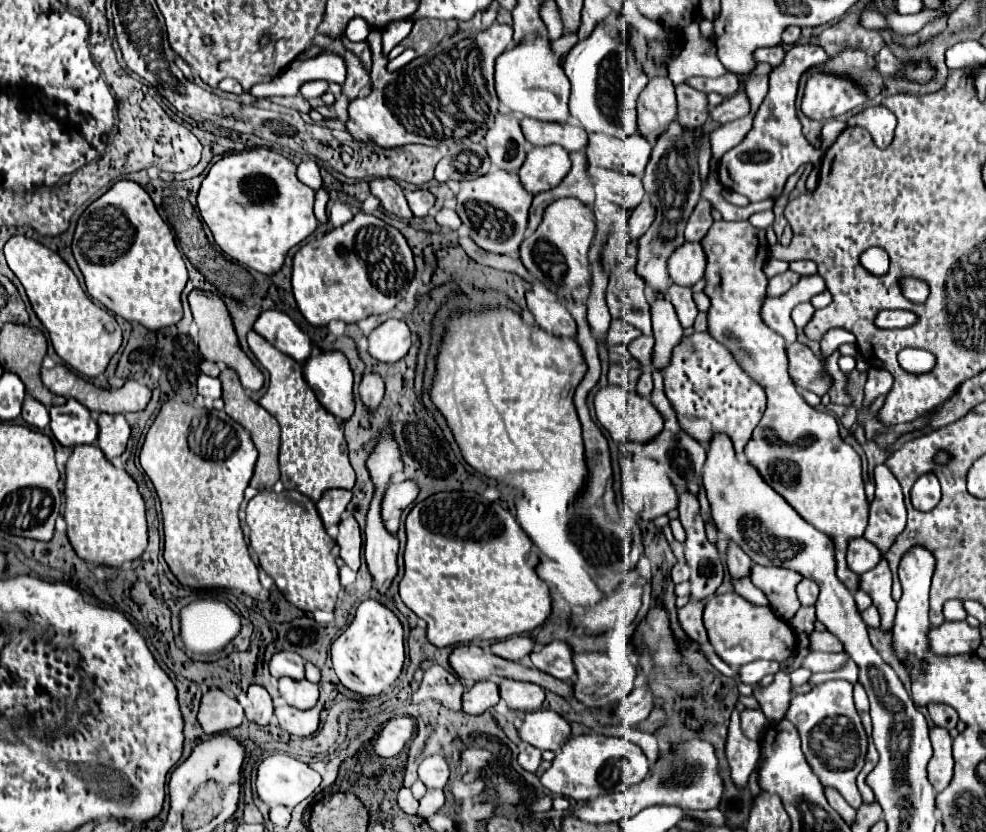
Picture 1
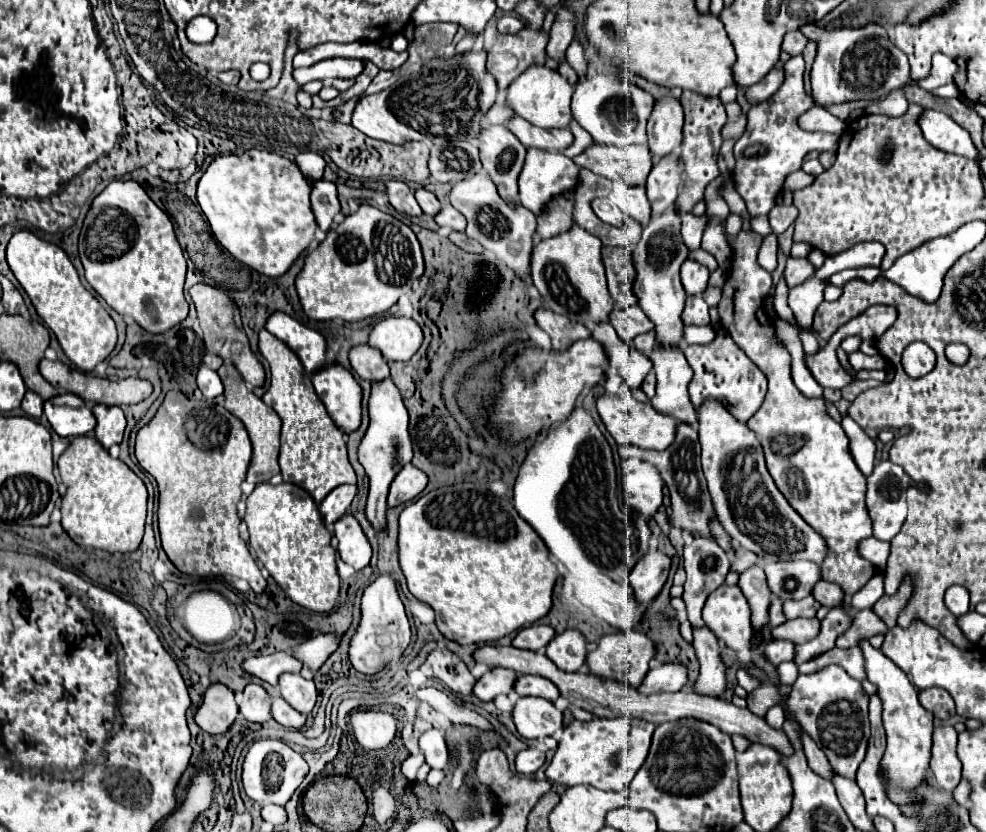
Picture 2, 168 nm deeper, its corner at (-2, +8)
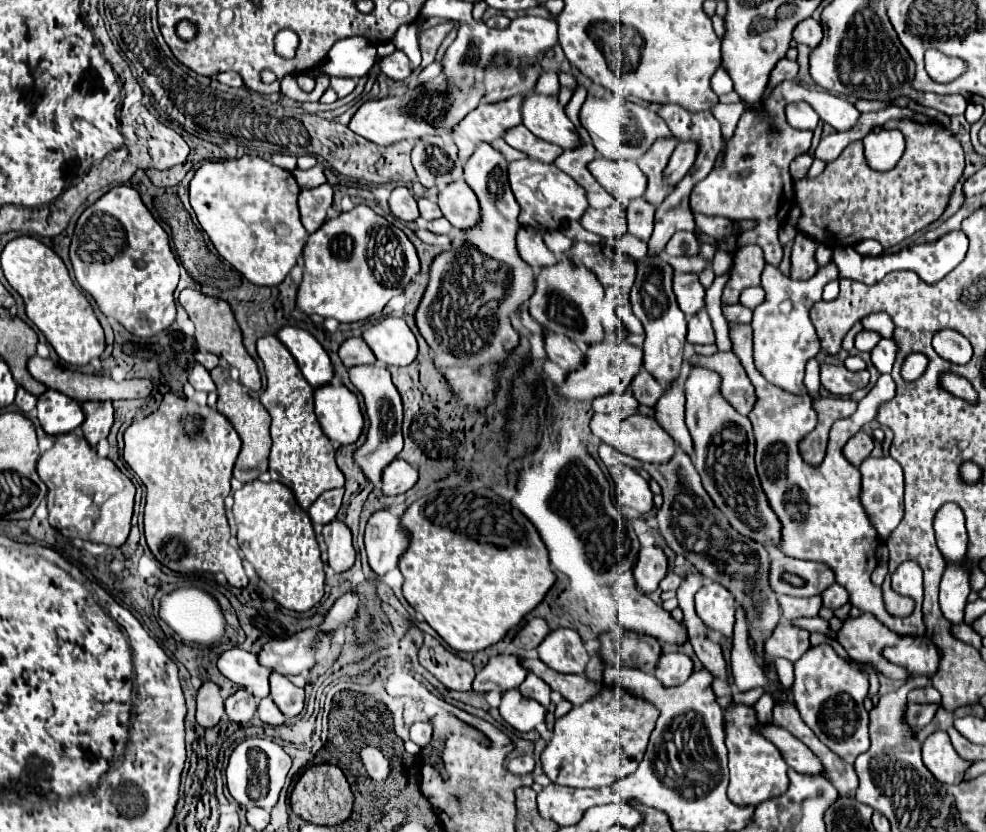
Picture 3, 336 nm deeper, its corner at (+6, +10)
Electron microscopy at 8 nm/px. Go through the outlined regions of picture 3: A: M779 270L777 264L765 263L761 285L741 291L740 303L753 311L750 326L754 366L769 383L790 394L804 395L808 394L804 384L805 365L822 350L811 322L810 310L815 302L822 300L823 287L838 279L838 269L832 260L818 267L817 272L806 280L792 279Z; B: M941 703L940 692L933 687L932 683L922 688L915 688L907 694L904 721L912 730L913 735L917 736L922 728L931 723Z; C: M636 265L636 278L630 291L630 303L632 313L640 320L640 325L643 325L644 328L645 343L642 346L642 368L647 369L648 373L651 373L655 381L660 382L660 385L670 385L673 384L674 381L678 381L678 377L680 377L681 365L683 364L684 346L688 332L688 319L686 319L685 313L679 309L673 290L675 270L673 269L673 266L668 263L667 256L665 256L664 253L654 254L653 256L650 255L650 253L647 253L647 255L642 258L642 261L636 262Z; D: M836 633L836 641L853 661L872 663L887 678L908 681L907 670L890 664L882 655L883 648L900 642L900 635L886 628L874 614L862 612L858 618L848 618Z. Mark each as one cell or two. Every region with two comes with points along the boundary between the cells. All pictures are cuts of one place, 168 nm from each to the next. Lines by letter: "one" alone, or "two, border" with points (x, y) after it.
A: two, border (761, 285), (764, 299), (751, 310)
B: two, border (907, 701), (934, 703), (939, 706)
C: one
D: one

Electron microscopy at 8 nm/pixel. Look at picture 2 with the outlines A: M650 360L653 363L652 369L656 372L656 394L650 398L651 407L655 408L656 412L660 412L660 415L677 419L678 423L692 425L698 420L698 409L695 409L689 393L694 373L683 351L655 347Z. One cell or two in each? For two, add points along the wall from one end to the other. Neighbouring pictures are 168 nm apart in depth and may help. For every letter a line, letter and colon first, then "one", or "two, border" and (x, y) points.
A: one

